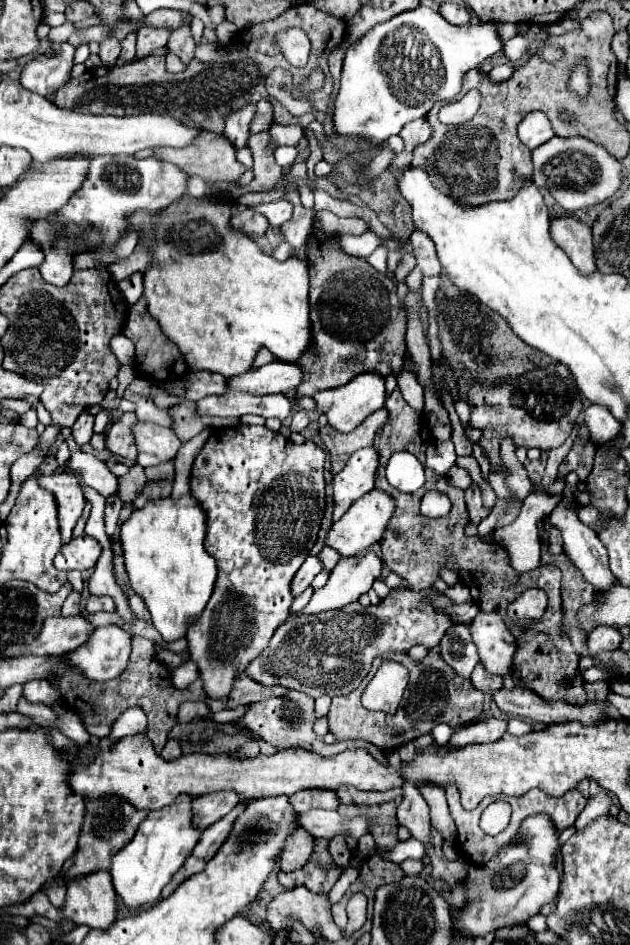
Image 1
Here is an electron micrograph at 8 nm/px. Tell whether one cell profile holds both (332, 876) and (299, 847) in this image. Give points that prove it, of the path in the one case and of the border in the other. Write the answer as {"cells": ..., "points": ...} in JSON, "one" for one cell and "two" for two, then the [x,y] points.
{"cells":"two","points":[[280,869],[283,872],[291,873],[304,867],[307,860],[312,857],[315,839]]}

